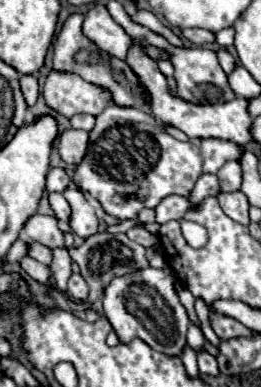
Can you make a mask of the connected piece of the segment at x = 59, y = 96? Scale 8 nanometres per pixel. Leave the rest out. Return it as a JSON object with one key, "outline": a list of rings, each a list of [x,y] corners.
{"outline":[[[61,70],[49,72],[43,86],[43,96],[51,108],[67,118],[79,112],[97,116],[111,104],[111,92],[107,88],[85,82],[73,72]]]}

